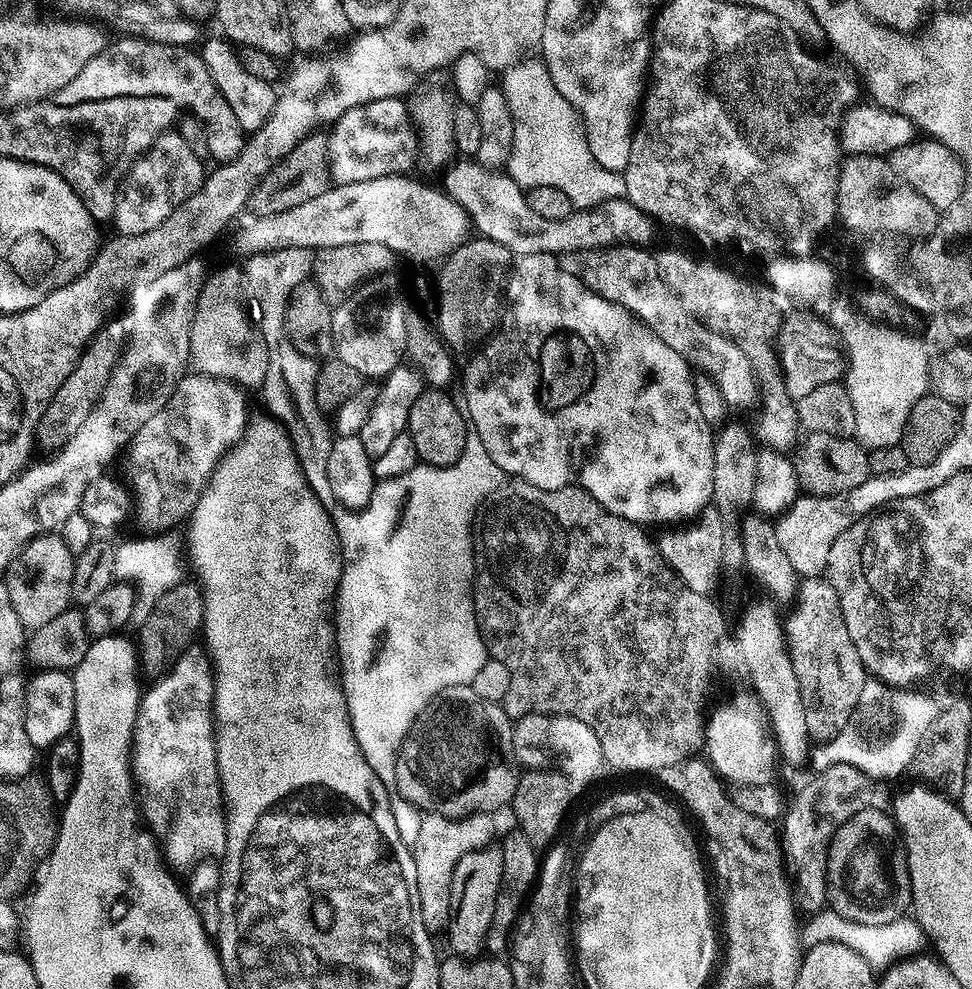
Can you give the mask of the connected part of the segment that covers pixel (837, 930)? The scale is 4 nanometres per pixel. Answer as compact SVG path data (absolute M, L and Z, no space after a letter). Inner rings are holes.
M825 910L808 921L803 921L800 929L800 943L804 946L821 944L822 942L842 942L842 946L850 946L850 950L858 950L862 958L873 970L884 970L901 960L907 960L923 953L926 948L926 937L915 918L895 920L882 926L866 926L858 922L850 922L850 918L842 918L842 914Z

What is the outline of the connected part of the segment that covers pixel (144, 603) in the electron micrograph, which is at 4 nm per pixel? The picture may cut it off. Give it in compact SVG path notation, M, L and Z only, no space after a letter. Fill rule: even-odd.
M155 533L147 536L138 536L136 540L128 540L121 545L118 544L115 549L114 558L114 574L115 579L121 583L129 583L132 585L136 593L135 610L132 612L133 623L139 624L149 616L150 610L153 609L159 598L169 592L176 584L181 583L182 576L180 576L180 560L182 564L182 553L184 546L177 533Z

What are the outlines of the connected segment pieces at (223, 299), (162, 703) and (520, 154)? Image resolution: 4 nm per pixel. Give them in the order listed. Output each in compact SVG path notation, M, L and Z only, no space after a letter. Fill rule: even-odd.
M228 268L214 273L213 276L211 273L205 279L198 298L194 326L191 328L191 363L195 367L197 364L200 367L197 369L205 376L229 380L248 389L255 384L256 387L263 385L264 375L268 370L268 344L259 327L253 321L251 324L250 321L244 320L245 297L242 295L241 280L239 271L231 272Z
M193 646L187 648L178 658L176 665L164 676L155 681L152 689L145 691L140 697L140 709L134 722L132 731L132 747L130 749L130 771L138 789L138 807L142 813L143 823L149 832L156 837L169 869L177 873L191 873L204 861L215 861L223 857L226 850L226 821L224 820L224 795L220 789L220 775L218 774L218 762L216 761L216 730L212 723L212 663L208 659L208 653L203 647Z
M525 58L507 69L503 76L500 87L514 121L514 142L506 165L511 179L525 190L534 186L555 186L577 209L621 199L625 192L623 175L606 170L595 161L586 140L583 120L558 93L543 59Z

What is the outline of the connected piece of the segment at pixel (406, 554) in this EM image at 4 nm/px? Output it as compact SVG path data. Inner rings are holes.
M469 431L468 441L462 450L462 458L458 458L458 462L441 468L418 462L410 470L406 470L406 474L398 474L398 478L377 483L367 507L353 510L336 506L331 509L332 524L336 527L336 533L340 539L340 553L344 559L344 569L340 575L340 585L334 601L338 679L340 687L344 689L354 738L360 747L360 752L370 765L379 766L381 769L391 769L396 763L396 755L400 753L402 742L420 711L435 700L441 692L454 686L471 685L474 674L478 674L478 670L482 670L482 666L490 658L484 646L484 640L480 637L480 628L476 625L476 611L472 605L472 582L476 579L476 556L472 552L472 522L481 504L490 494L494 494L494 490L498 490L505 480L506 473L497 466L494 458L490 458L490 454L486 454L486 446L482 446L482 438L478 438L476 432Z

